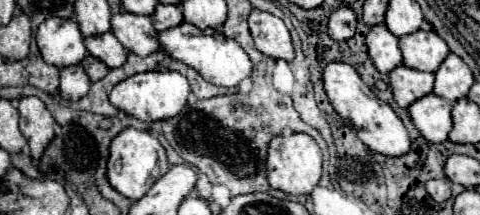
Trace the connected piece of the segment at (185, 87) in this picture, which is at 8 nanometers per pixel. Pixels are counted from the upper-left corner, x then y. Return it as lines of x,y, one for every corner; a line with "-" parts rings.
147,71
117,83
109,99
117,109
125,111
127,115
133,115
141,121
159,121
177,115
187,105
189,93
191,93
189,81
179,71

